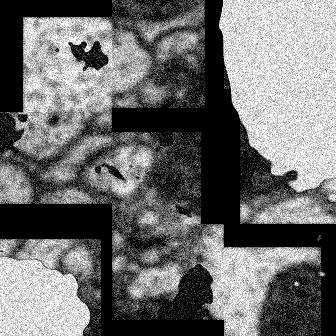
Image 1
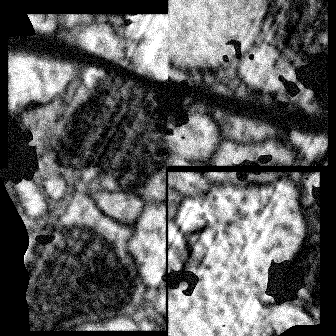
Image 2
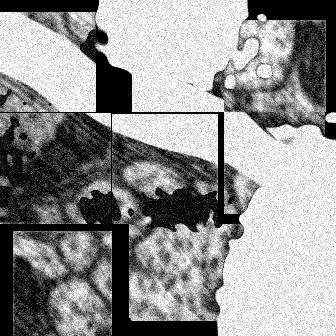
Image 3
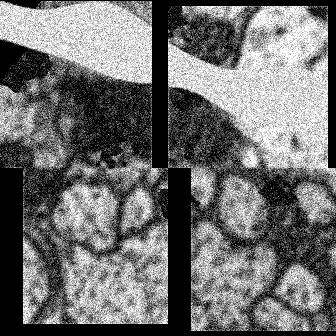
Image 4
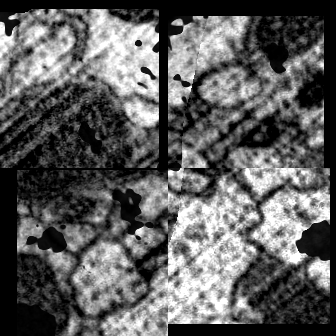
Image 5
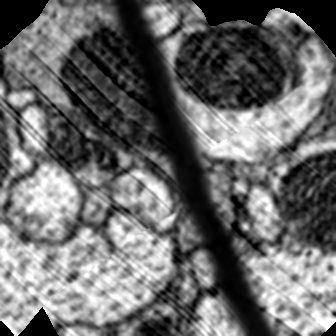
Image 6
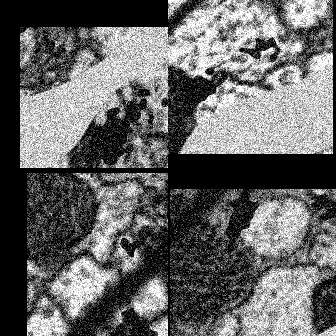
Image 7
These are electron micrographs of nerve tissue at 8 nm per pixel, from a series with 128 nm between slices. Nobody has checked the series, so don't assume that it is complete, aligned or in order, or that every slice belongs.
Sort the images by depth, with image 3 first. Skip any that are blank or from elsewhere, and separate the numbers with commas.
3, 4, 7, 5, 2, 1, 6

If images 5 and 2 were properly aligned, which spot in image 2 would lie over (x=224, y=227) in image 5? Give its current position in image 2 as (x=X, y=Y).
(x=265, y=207)

